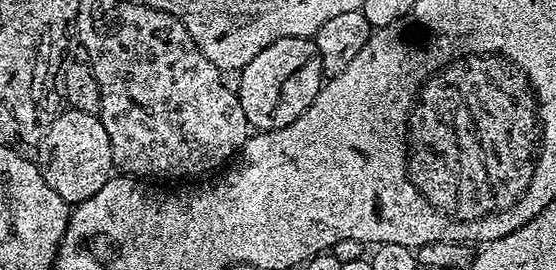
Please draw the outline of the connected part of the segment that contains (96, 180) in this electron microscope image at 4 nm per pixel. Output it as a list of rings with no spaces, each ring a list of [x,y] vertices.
[[[69,109],[52,121],[52,129],[48,129],[36,148],[36,162],[44,181],[71,205],[88,201],[88,197],[100,193],[116,171],[112,141],[108,141],[108,129],[104,129],[101,118]]]

